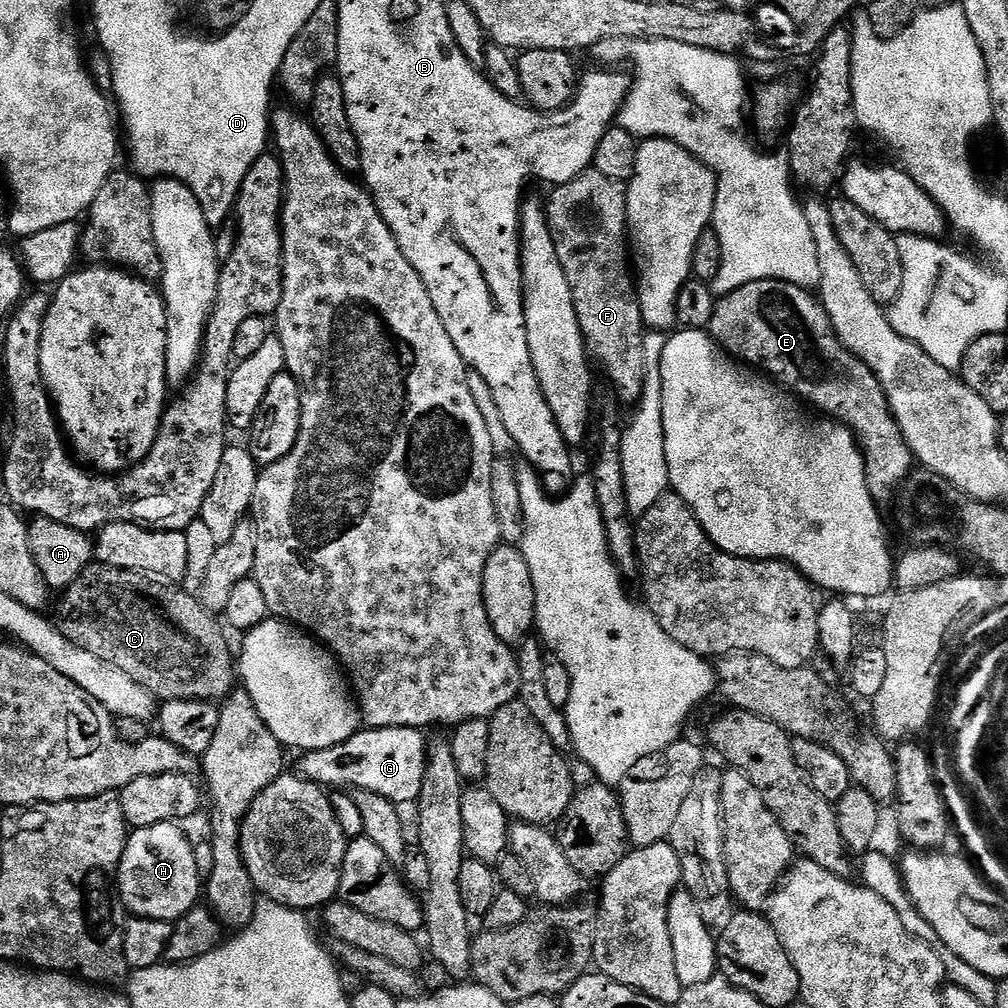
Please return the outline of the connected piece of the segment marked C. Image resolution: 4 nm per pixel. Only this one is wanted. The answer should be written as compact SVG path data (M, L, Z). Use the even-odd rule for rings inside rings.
M96 562L89 566L69 588L63 589L61 596L64 597L61 598L60 605L56 608L57 614L60 615L60 620L58 619L60 632L66 634L66 638L70 638L70 642L74 642L74 646L82 646L82 650L87 650L89 654L102 658L102 662L110 662L110 666L118 666L118 670L123 670L125 674L130 674L130 678L134 678L138 682L138 686L146 686L146 690L150 690L150 694L156 697L157 701L210 700L220 702L231 696L237 687L238 664L234 659L234 648L232 652L231 646L228 645L227 634L229 635L229 633L225 631L222 624L222 629L220 629L220 624L216 621L219 619L213 613L208 612L204 603L193 593L185 592L183 587L173 586L168 582L161 582L159 579L142 572L118 570L117 568L111 568Z

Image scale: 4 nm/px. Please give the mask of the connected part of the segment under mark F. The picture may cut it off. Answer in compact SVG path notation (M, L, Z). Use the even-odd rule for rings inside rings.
M585 170L573 180L557 183L555 187L552 197L546 200L548 225L552 231L554 246L558 250L558 258L566 270L570 290L574 294L574 306L584 342L595 363L604 367L604 372L608 375L609 382L616 387L617 394L624 400L639 401L644 394L644 383L648 379L650 365L649 353L646 351L646 325L640 309L638 280L630 263L627 187L621 181L606 178L606 174L595 170Z

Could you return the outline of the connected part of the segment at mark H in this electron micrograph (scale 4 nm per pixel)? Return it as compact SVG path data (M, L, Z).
M179 823L159 824L137 828L129 835L120 871L116 873L116 886L125 909L132 916L175 922L197 907L196 899L202 896L202 877L193 841L188 841L180 828L183 827Z

